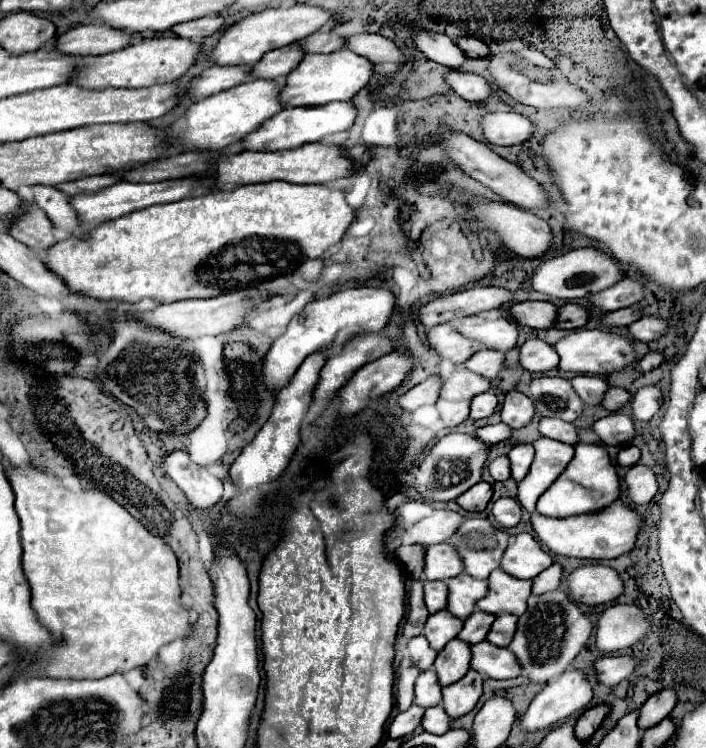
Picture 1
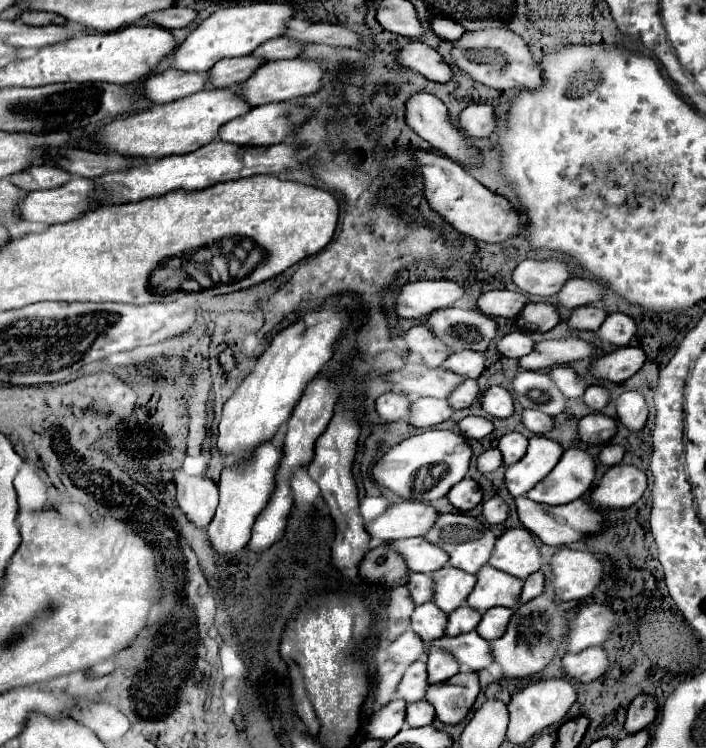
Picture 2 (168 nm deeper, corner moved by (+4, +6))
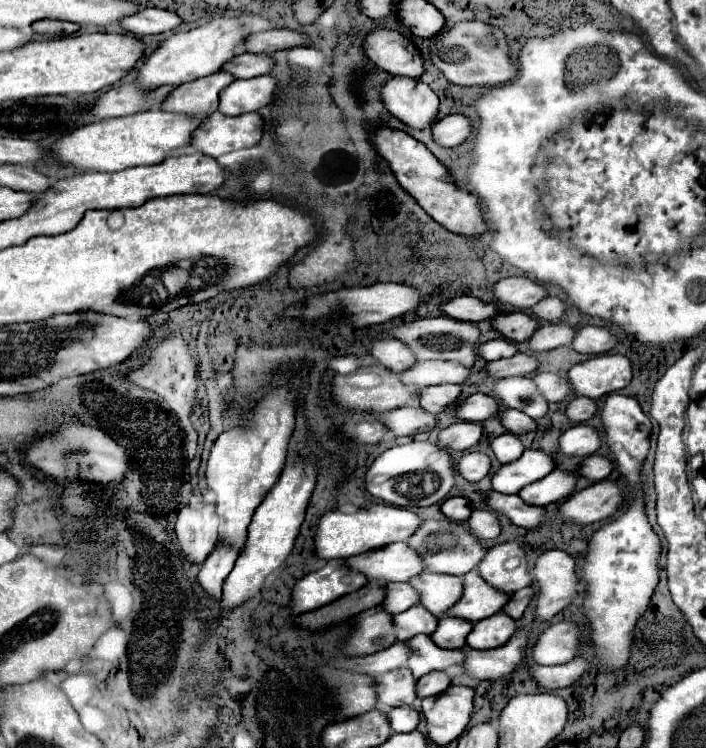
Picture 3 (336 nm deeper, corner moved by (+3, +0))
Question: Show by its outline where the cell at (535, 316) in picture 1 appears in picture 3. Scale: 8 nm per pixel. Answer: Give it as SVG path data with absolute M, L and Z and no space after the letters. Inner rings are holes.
M474 296L454 298L448 304L444 304L442 310L450 318L466 320L466 322L482 322L482 320L492 320L494 316L498 316L498 308L494 302L484 302Z

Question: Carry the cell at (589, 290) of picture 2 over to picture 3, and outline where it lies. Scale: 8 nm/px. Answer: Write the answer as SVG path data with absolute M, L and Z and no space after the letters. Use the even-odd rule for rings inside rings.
M548 296L540 304L536 304L530 312L542 322L556 322L566 312L566 300L562 300L560 296Z

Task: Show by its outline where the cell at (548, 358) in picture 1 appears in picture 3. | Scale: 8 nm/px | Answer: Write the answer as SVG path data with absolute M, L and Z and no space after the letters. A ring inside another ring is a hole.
M498 338L498 340L490 340L486 344L480 344L480 356L488 362L500 360L500 358L510 358L514 354L518 354L518 348L514 342L506 340L506 338Z

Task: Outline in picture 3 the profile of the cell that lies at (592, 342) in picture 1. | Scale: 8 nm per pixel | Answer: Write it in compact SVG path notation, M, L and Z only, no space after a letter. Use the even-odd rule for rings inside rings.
M516 354L512 358L506 358L506 360L494 360L494 362L488 362L488 374L494 376L494 374L504 374L506 378L510 374L520 374L520 376L526 376L526 374L532 374L532 370L538 368L538 358L536 356L528 356L528 354Z

